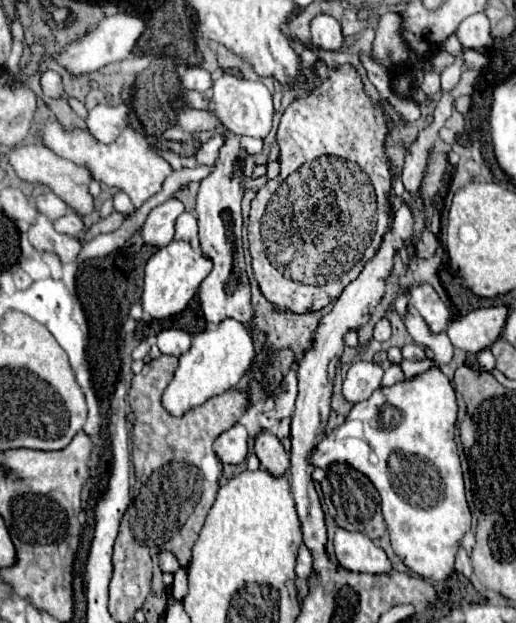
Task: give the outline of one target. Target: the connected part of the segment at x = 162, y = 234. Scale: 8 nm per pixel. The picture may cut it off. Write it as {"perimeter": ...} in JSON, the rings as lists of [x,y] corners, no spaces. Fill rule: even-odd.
{"perimeter":[[[176,197],[154,207],[140,229],[144,243],[156,249],[166,247],[174,237],[174,221],[180,213],[184,213],[184,205]]]}

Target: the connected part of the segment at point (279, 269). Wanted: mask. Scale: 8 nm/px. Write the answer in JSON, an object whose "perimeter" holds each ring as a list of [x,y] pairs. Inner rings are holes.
{"perimeter":[[[320,63],[318,75],[324,83],[320,87],[314,87],[308,95],[296,99],[282,115],[278,127],[280,175],[274,181],[268,181],[256,193],[256,197],[252,199],[248,223],[252,271],[262,295],[274,305],[276,311],[290,311],[298,315],[308,311],[320,311],[332,301],[336,301],[344,287],[358,277],[364,263],[368,263],[380,247],[382,235],[386,233],[390,223],[388,197],[392,183],[390,161],[384,155],[384,135],[386,125],[400,119],[388,103],[376,107],[368,99],[360,75],[350,65],[330,69]]]}

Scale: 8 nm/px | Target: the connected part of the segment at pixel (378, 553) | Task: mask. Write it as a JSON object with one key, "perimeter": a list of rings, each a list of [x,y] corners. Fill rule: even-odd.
{"perimeter":[[[338,527],[334,535],[334,553],[338,563],[350,571],[388,573],[392,569],[386,553],[364,533],[352,533]]]}

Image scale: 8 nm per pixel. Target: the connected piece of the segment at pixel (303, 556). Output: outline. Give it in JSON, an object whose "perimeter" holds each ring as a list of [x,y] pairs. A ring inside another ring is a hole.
{"perimeter":[[[300,545],[298,559],[296,559],[296,575],[308,579],[310,573],[312,573],[312,553],[304,545]]]}

